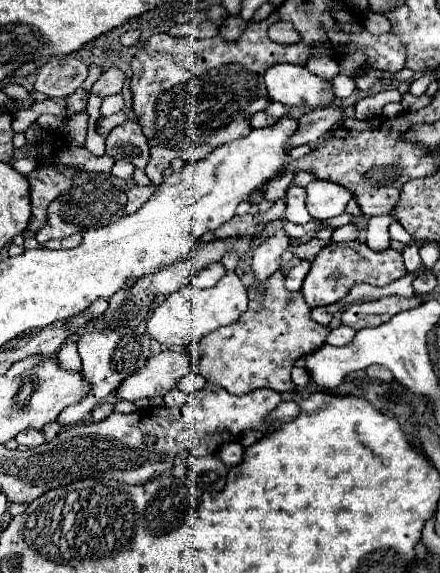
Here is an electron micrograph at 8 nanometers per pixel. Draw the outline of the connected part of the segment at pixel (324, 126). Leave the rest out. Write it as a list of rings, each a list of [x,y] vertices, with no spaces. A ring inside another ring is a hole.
[[[330,105],[330,107],[318,107],[300,117],[300,131],[296,133],[296,139],[292,139],[292,147],[308,145],[308,143],[320,143],[330,129],[334,129],[344,119],[344,107]]]

